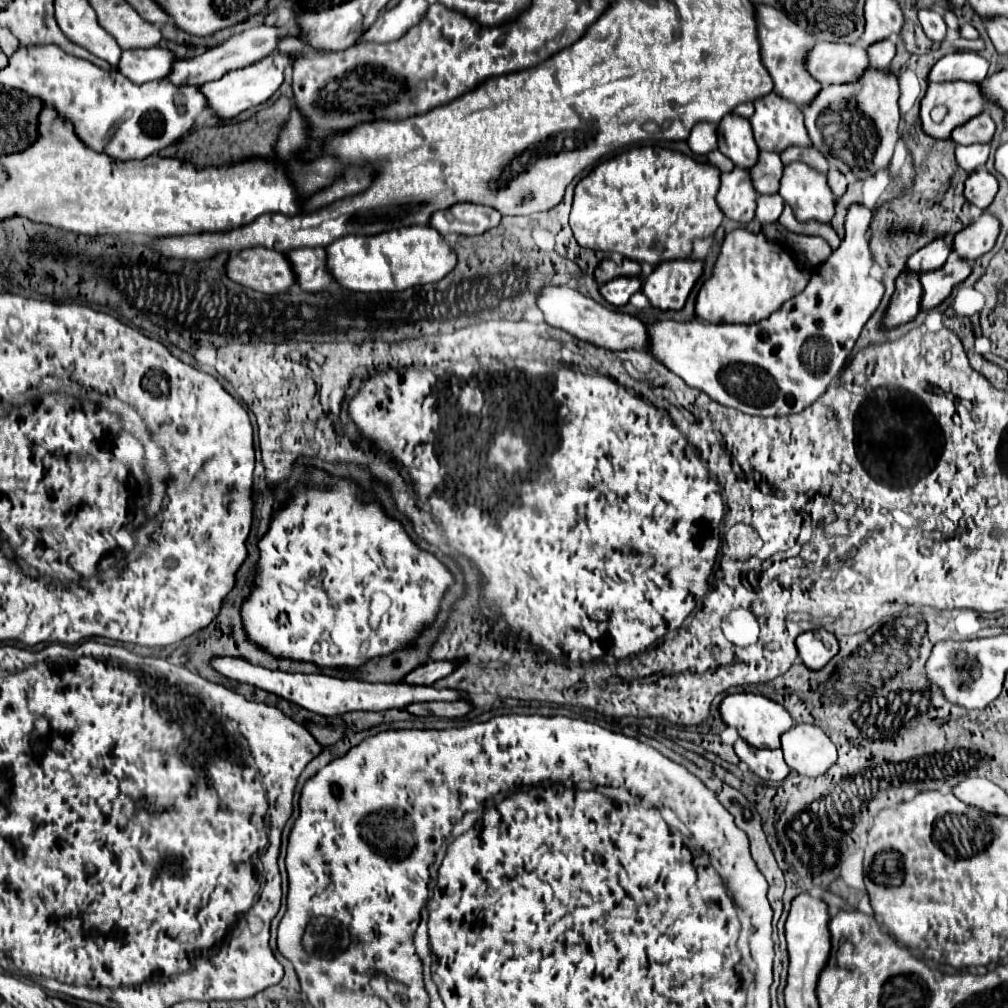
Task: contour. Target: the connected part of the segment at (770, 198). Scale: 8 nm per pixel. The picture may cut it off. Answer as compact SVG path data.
M764 195L758 197L758 209L756 209L756 219L760 223L768 223L768 221L778 221L780 213L782 213L782 197L780 195Z

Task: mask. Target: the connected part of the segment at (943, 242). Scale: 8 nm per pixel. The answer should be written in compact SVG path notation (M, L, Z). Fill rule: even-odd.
M952 235L936 237L932 243L922 247L910 257L910 263L906 267L918 267L918 271L932 271L934 267L942 267L946 263L948 255L952 253Z

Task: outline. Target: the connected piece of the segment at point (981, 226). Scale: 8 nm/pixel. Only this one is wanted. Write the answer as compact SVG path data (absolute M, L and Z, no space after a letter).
M982 213L976 221L972 221L954 235L954 253L962 255L962 259L974 261L994 247L998 233L998 217L992 213Z

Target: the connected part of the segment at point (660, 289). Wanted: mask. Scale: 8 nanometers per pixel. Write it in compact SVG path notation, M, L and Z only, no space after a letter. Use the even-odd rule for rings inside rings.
M666 261L658 265L654 273L644 281L642 293L656 309L680 311L702 273L704 261Z

